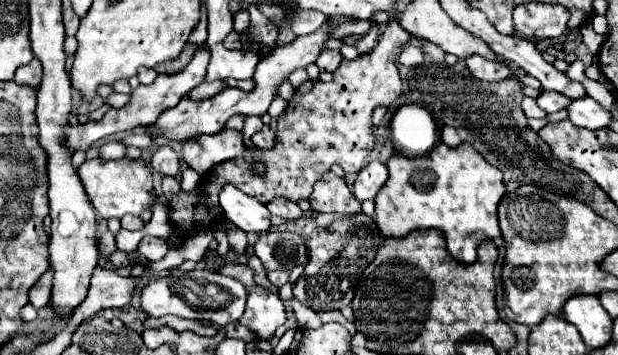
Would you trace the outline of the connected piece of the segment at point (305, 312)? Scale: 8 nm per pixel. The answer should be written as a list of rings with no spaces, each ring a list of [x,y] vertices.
[[[292,299],[291,307],[295,312],[298,324],[301,324],[299,325],[300,327],[316,329],[323,325],[317,312],[313,311],[310,307],[303,305],[297,301],[297,299]]]

